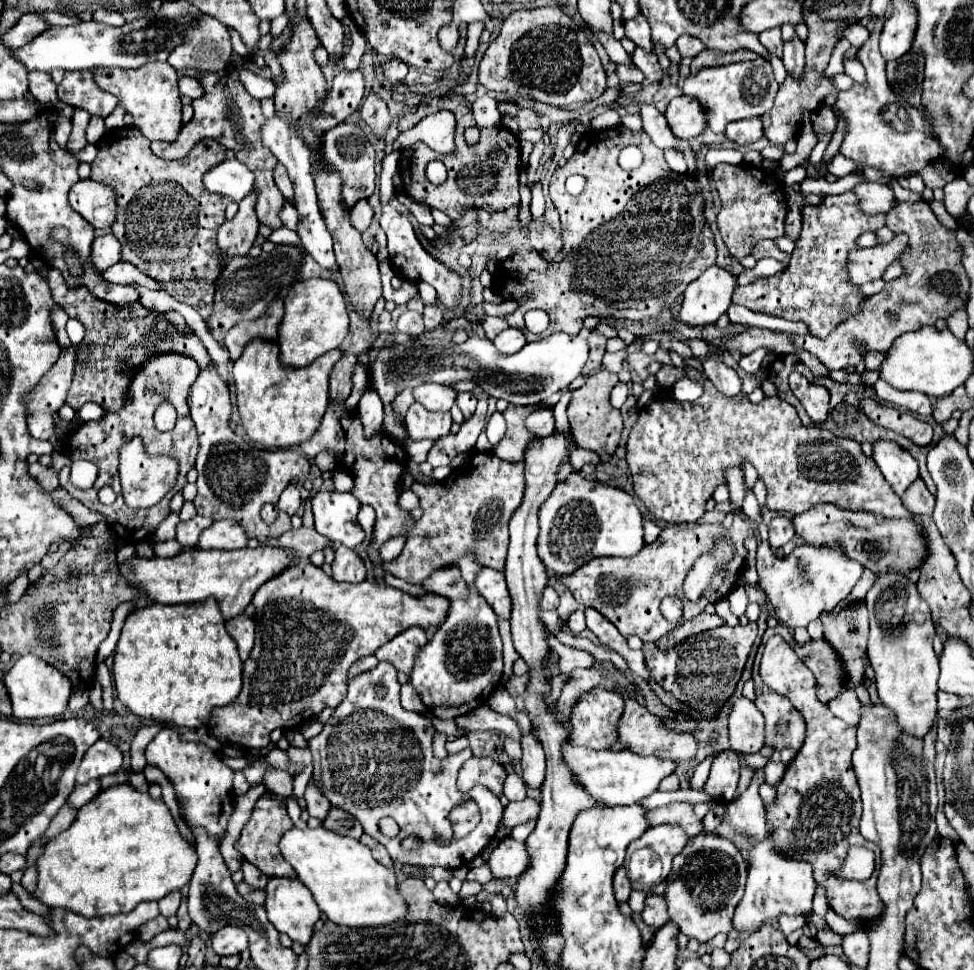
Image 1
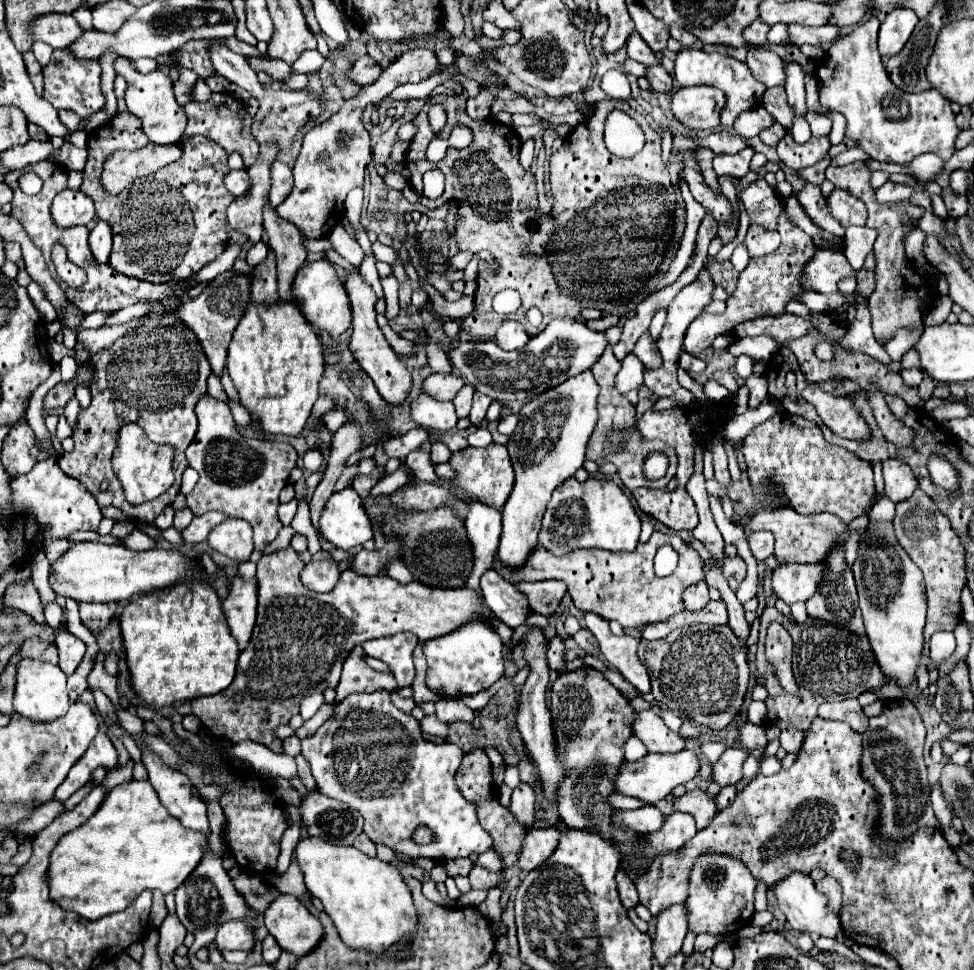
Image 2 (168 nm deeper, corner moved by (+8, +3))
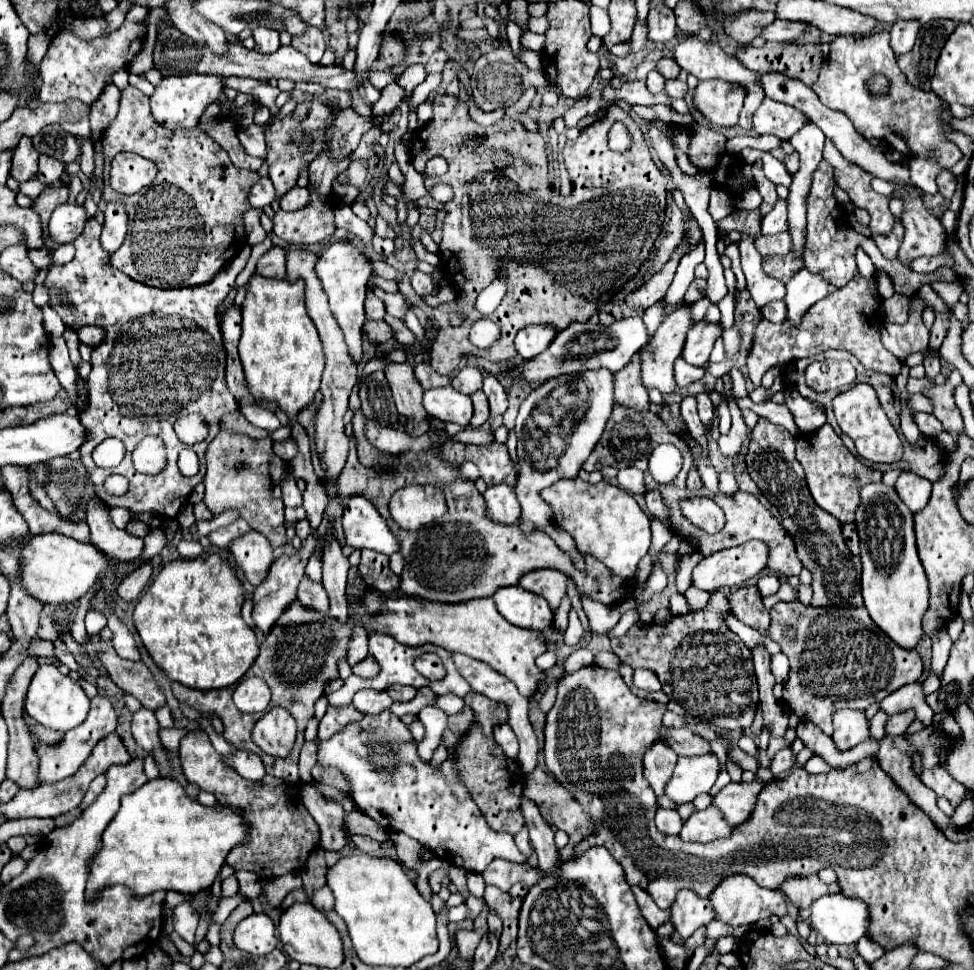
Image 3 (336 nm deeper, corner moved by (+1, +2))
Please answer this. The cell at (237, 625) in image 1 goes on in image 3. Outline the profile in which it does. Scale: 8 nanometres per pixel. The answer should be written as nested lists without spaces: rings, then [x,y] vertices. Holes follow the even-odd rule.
[[[306,537],[302,541],[300,551],[296,551],[294,555],[282,555],[282,557],[278,557],[270,565],[266,579],[260,585],[254,587],[254,593],[252,593],[252,605],[254,605],[252,619],[254,619],[256,629],[260,633],[266,635],[270,631],[270,625],[274,625],[274,621],[278,619],[278,613],[282,613],[282,609],[286,609],[286,605],[290,605],[290,601],[294,601],[298,583],[302,581],[302,575],[304,575],[304,569],[306,569],[306,563],[308,563],[312,551],[314,551],[314,539],[312,537]]]

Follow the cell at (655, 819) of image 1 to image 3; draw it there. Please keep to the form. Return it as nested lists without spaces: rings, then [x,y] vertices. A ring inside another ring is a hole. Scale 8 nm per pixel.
[[[752,781],[752,783],[728,783],[724,789],[720,789],[712,797],[712,805],[722,813],[724,821],[730,825],[740,825],[746,821],[746,815],[750,815],[750,809],[754,807],[754,801],[760,793],[764,783]]]

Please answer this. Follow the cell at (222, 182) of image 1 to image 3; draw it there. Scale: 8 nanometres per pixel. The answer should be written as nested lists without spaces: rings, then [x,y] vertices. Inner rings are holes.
[[[260,177],[258,183],[254,183],[248,191],[248,201],[252,207],[268,207],[274,201],[274,187],[268,177]]]

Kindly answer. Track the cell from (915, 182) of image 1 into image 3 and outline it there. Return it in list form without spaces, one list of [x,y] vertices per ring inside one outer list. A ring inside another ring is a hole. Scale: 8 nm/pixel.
[[[947,210],[942,215],[940,221],[948,235],[953,235],[955,233],[958,226],[958,215],[955,212]]]

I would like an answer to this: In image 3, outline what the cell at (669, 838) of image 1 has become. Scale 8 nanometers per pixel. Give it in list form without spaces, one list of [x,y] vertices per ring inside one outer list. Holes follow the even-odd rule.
[[[710,805],[702,811],[694,811],[690,815],[690,819],[684,821],[680,837],[682,837],[682,841],[714,841],[714,839],[730,833],[730,829],[732,829],[732,825],[726,825],[726,821],[722,821],[722,815],[718,813],[718,809],[714,809]]]

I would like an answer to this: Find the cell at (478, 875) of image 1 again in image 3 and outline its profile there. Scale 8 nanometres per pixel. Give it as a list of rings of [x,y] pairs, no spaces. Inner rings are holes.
[[[526,827],[518,835],[514,835],[514,841],[516,841],[518,851],[524,853],[524,857],[530,857],[532,855],[532,847],[530,847],[530,839],[528,839],[528,829]]]

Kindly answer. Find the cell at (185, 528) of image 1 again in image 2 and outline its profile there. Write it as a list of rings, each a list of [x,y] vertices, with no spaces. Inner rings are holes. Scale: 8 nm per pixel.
[[[207,512],[201,516],[195,516],[193,522],[189,524],[189,528],[185,528],[181,534],[185,538],[187,544],[197,544],[197,542],[205,542],[209,532],[219,526],[221,522],[225,522],[229,516],[223,512]]]

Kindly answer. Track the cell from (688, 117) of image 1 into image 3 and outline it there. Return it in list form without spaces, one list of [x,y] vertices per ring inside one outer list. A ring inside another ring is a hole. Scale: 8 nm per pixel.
[[[702,81],[694,91],[692,103],[714,127],[732,127],[738,123],[744,89],[726,81]]]

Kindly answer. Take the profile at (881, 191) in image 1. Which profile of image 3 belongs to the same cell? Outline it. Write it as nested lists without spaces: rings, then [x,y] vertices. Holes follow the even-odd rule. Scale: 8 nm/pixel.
[[[920,157],[910,159],[912,185],[926,191],[928,195],[938,193],[938,187],[936,187],[936,175],[938,173],[940,173],[940,165],[936,165],[934,161],[922,161]]]

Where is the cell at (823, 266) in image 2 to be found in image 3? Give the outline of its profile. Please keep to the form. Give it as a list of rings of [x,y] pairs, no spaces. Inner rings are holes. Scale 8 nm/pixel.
[[[806,267],[800,269],[790,283],[786,285],[788,295],[786,295],[786,305],[788,305],[788,321],[798,323],[800,317],[820,299],[828,295],[830,281],[824,279],[818,273],[810,273]]]

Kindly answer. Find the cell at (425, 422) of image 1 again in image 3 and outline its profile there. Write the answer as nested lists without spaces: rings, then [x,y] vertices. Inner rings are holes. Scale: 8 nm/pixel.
[[[450,385],[424,391],[424,409],[444,423],[458,423],[462,427],[466,427],[472,417],[470,397],[458,393]]]

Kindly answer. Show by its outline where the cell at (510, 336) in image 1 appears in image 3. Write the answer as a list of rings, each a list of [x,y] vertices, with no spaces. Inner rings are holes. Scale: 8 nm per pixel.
[[[550,325],[524,327],[518,331],[518,335],[514,339],[514,347],[520,357],[530,359],[530,357],[542,353],[550,345],[550,339],[554,339],[554,333],[556,333],[556,329]]]

